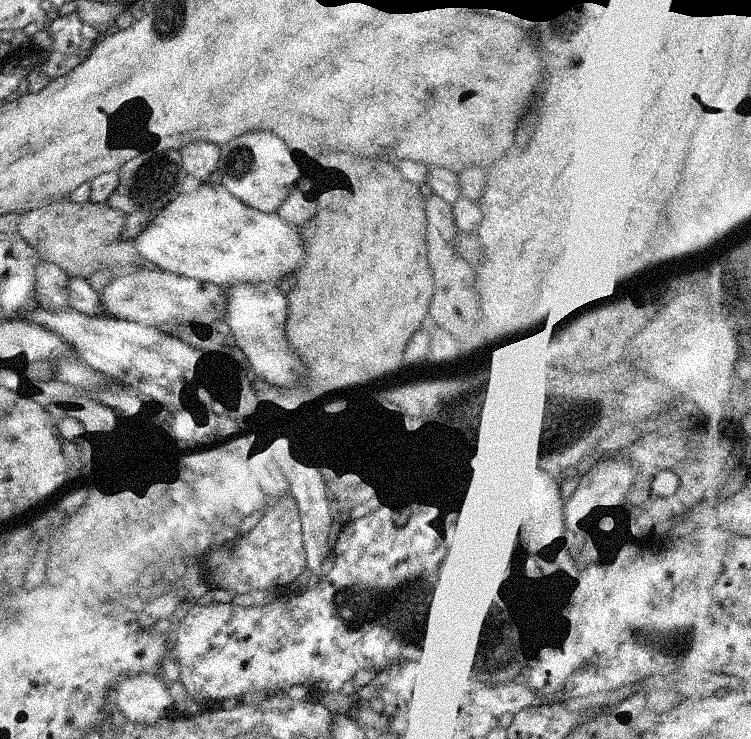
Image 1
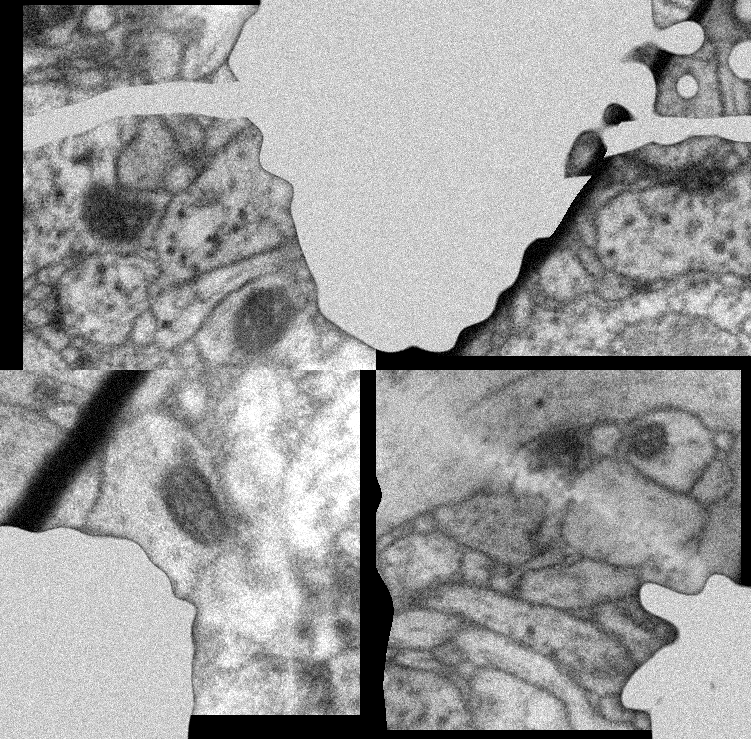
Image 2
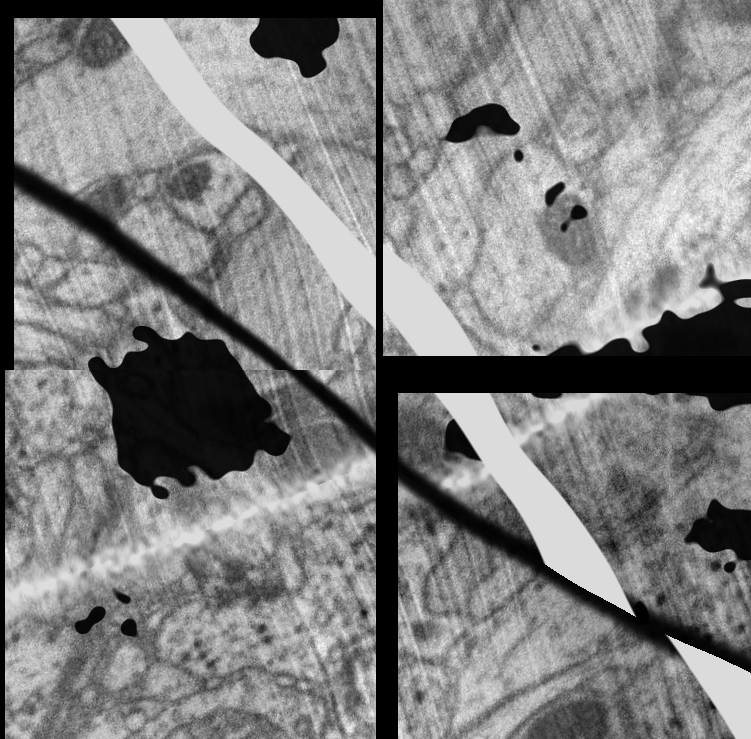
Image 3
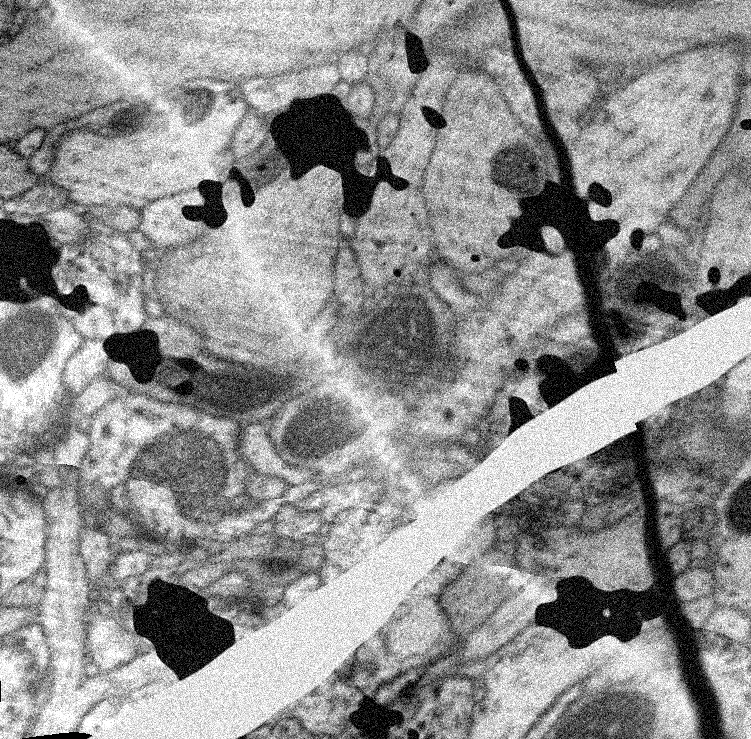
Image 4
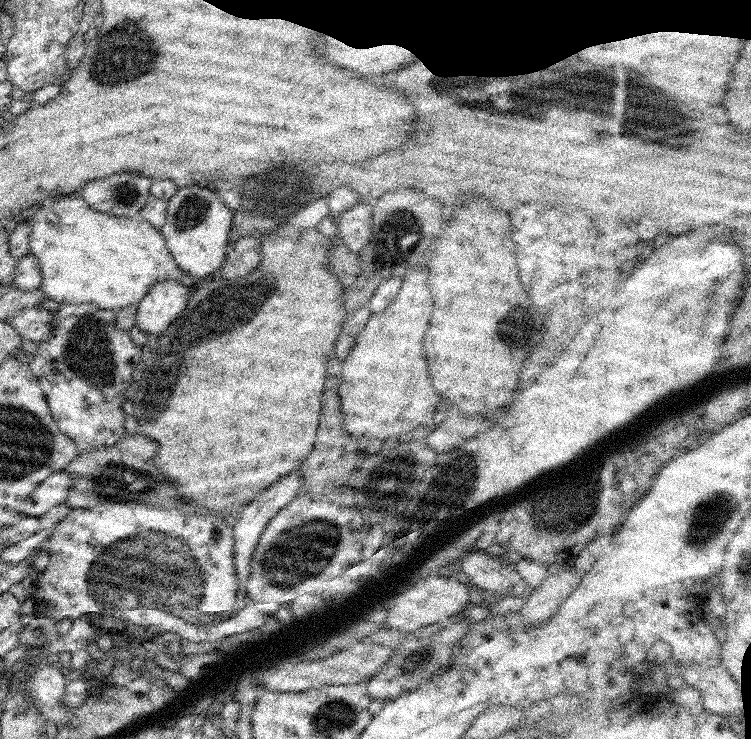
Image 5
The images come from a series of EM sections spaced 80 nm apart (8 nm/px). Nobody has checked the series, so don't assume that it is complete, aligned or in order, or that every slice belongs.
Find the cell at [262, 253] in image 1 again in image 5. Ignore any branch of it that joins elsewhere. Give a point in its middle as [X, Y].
[86, 258]

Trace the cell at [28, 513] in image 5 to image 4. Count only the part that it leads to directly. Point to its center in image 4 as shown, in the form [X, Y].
[91, 362]

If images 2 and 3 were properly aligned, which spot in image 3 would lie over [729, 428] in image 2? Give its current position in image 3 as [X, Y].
[292, 142]

